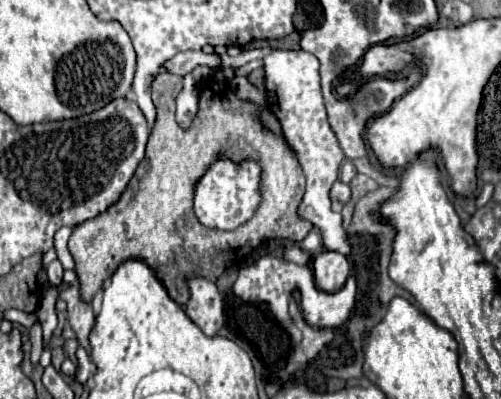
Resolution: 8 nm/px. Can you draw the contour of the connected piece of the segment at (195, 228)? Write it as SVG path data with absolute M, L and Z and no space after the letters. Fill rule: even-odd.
M160 71L156 75L156 79L152 81L152 101L156 103L156 123L152 123L152 127L150 127L150 139L146 145L144 159L140 161L138 169L134 171L132 179L128 181L128 187L120 195L120 199L112 207L108 207L108 211L102 211L100 215L76 225L76 229L70 237L70 253L76 261L76 273L78 273L80 291L82 291L84 301L92 301L94 293L102 287L104 279L108 279L122 261L138 257L156 269L156 273L158 273L160 281L166 285L170 297L180 307L184 307L188 303L188 279L192 279L192 275L200 275L204 279L216 281L224 269L240 263L262 241L284 239L290 243L300 243L312 231L312 223L308 223L296 215L296 207L304 195L302 167L300 167L294 151L288 147L288 143L282 137L276 137L270 129L262 127L262 123L260 123L262 105L252 103L252 101L240 101L238 97L228 99L228 93L230 93L228 85L224 85L222 81L216 81L216 79L208 79L200 87L198 113L196 113L192 125L188 129L182 129L174 117L174 105L176 105L176 97L180 91L182 91L180 75L172 75L166 71ZM220 153L224 153L232 161L242 161L244 157L250 155L262 167L262 203L260 203L256 215L232 233L204 227L192 211L194 181L196 181L196 177L200 177L206 171L206 167Z

